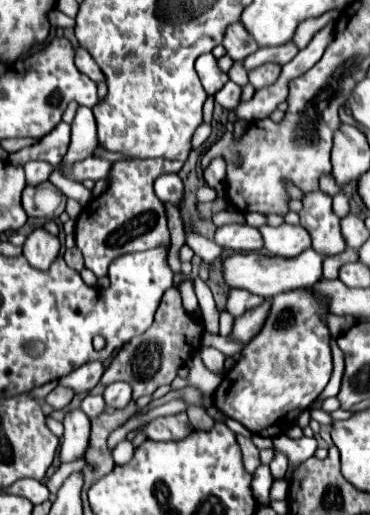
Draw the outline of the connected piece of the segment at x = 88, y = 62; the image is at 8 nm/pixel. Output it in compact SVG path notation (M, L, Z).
M82 47L76 49L76 57L74 57L74 65L78 67L80 73L88 75L92 81L104 81L104 75L100 75L100 69L96 67L94 59L88 55L88 51L84 51Z

